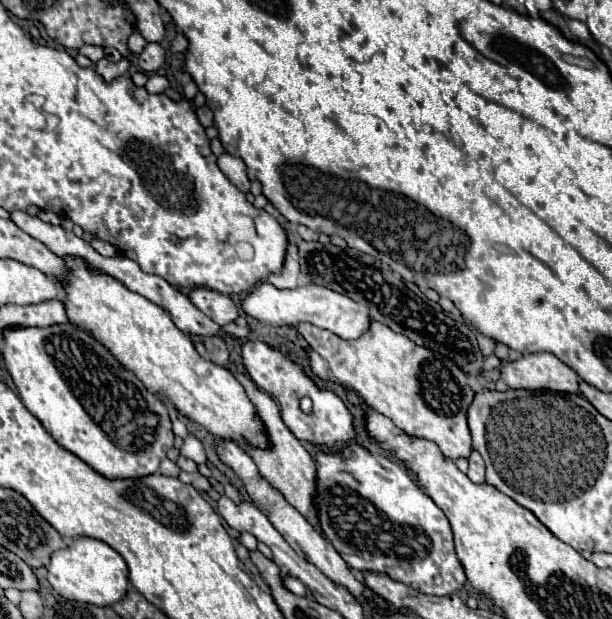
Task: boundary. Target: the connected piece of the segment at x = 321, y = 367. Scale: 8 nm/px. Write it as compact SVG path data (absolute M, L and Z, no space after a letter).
M311 352L309 358L311 358L311 368L313 368L313 372L315 372L317 376L321 376L321 378L327 378L327 376L329 376L329 366L327 366L327 362L325 362L317 352Z

